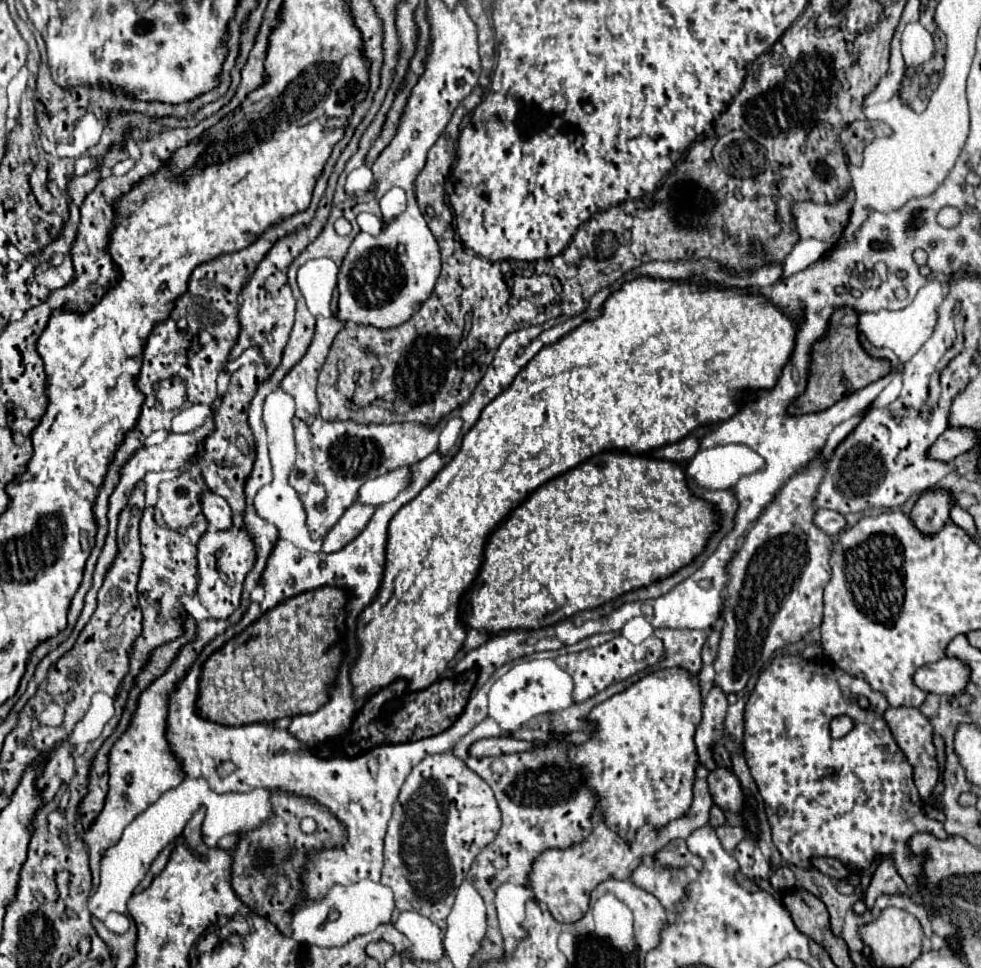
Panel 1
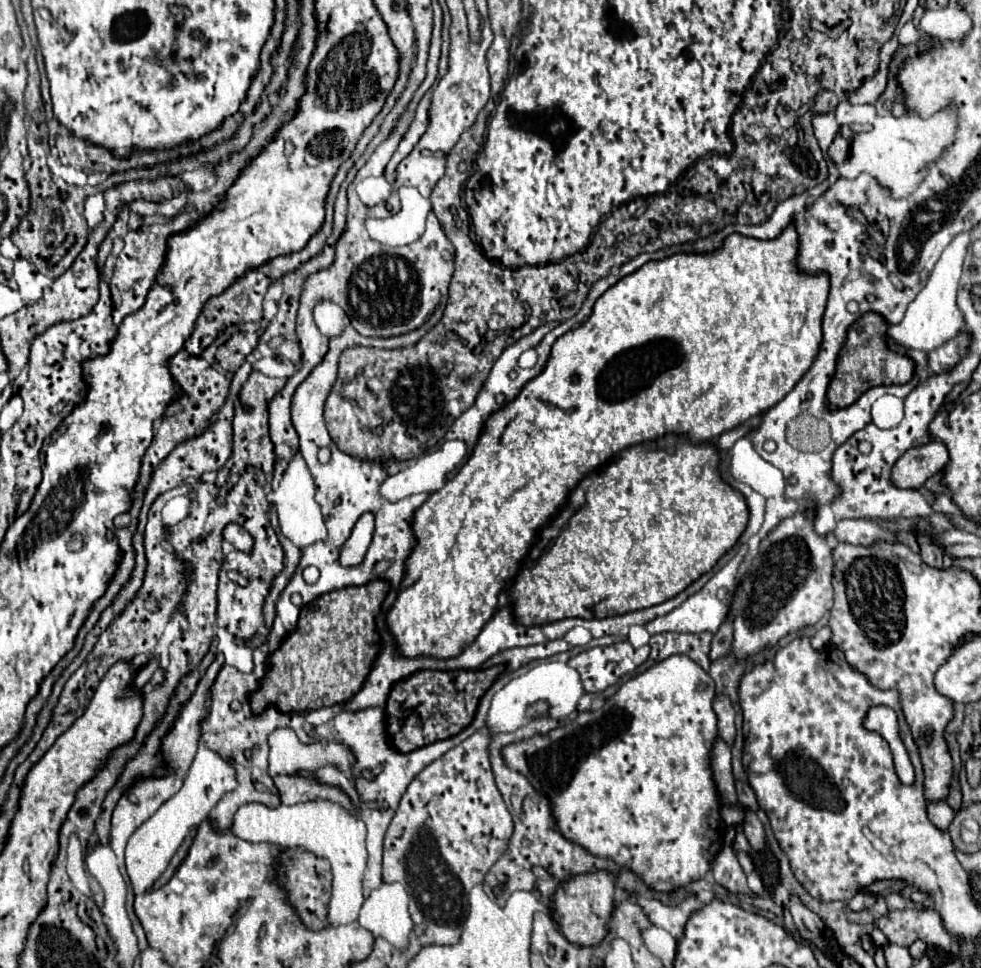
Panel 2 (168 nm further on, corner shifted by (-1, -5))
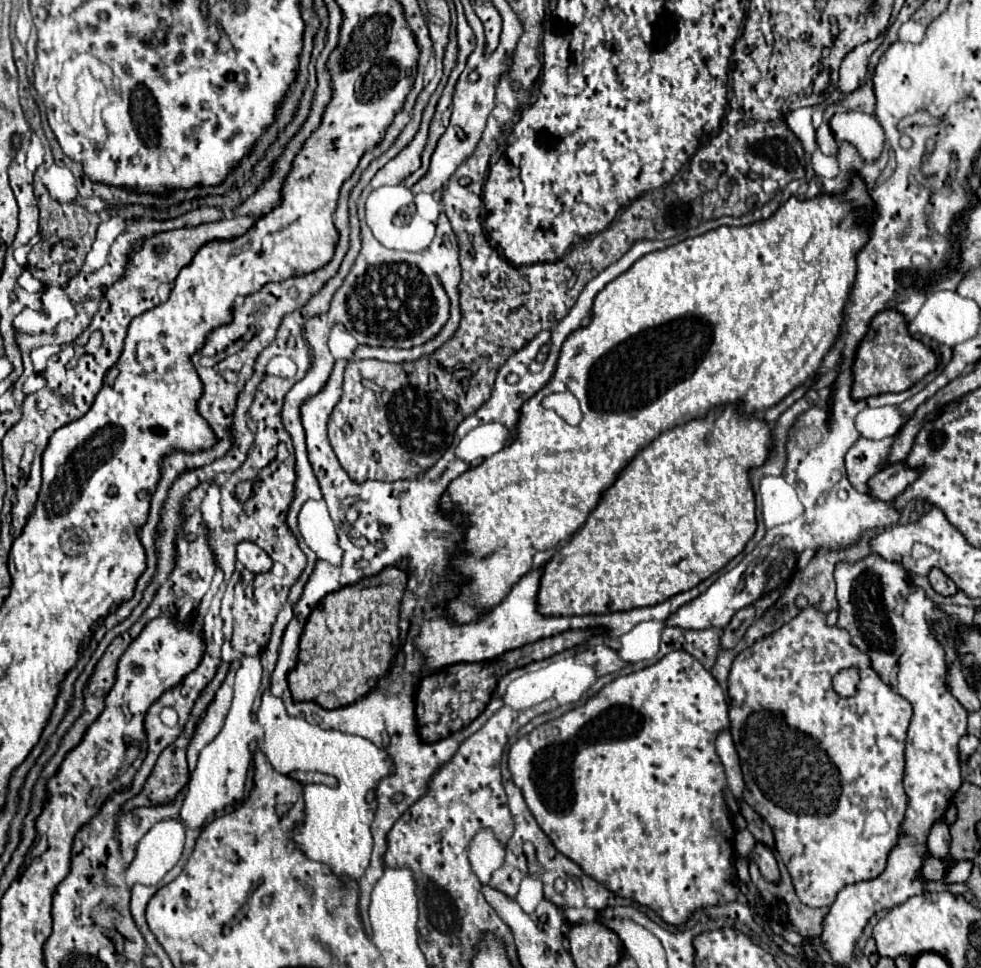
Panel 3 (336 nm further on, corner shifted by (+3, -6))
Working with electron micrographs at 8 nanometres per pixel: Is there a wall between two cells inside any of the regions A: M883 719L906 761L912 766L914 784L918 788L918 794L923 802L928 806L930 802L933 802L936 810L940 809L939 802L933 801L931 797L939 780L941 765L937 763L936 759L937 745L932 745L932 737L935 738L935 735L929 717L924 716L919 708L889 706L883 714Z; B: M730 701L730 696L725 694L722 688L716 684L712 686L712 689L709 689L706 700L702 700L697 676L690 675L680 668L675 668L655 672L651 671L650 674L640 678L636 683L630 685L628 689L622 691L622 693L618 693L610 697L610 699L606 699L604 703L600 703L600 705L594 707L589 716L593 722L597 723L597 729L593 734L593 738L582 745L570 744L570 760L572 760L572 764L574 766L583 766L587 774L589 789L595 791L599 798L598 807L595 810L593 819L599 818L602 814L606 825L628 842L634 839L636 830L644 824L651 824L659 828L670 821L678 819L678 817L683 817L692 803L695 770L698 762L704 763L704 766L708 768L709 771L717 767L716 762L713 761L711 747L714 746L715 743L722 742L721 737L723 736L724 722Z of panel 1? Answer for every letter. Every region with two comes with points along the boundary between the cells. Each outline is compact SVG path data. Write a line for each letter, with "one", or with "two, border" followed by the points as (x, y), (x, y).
A: one
B: two, border (703, 700), (702, 717), (695, 728), (693, 737), (696, 757), (699, 761)

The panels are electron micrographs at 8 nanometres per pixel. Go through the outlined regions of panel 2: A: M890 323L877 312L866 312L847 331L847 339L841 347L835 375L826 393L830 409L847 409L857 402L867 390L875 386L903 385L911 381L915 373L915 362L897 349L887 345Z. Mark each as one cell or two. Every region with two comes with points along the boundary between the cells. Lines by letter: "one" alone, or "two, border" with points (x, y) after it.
A: one

